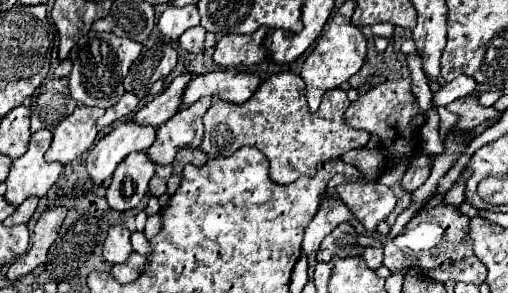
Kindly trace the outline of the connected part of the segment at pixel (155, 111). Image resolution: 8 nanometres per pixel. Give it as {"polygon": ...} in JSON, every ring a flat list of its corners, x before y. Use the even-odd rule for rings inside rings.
{"polygon":[[185,73,185,75,179,75,171,81,171,85,159,93,153,101,149,101,143,109,139,109,135,113,135,121,145,125,163,125,167,119,171,119,179,109,181,109,181,99,183,99,183,91,187,87,187,83,191,81,191,73]]}

